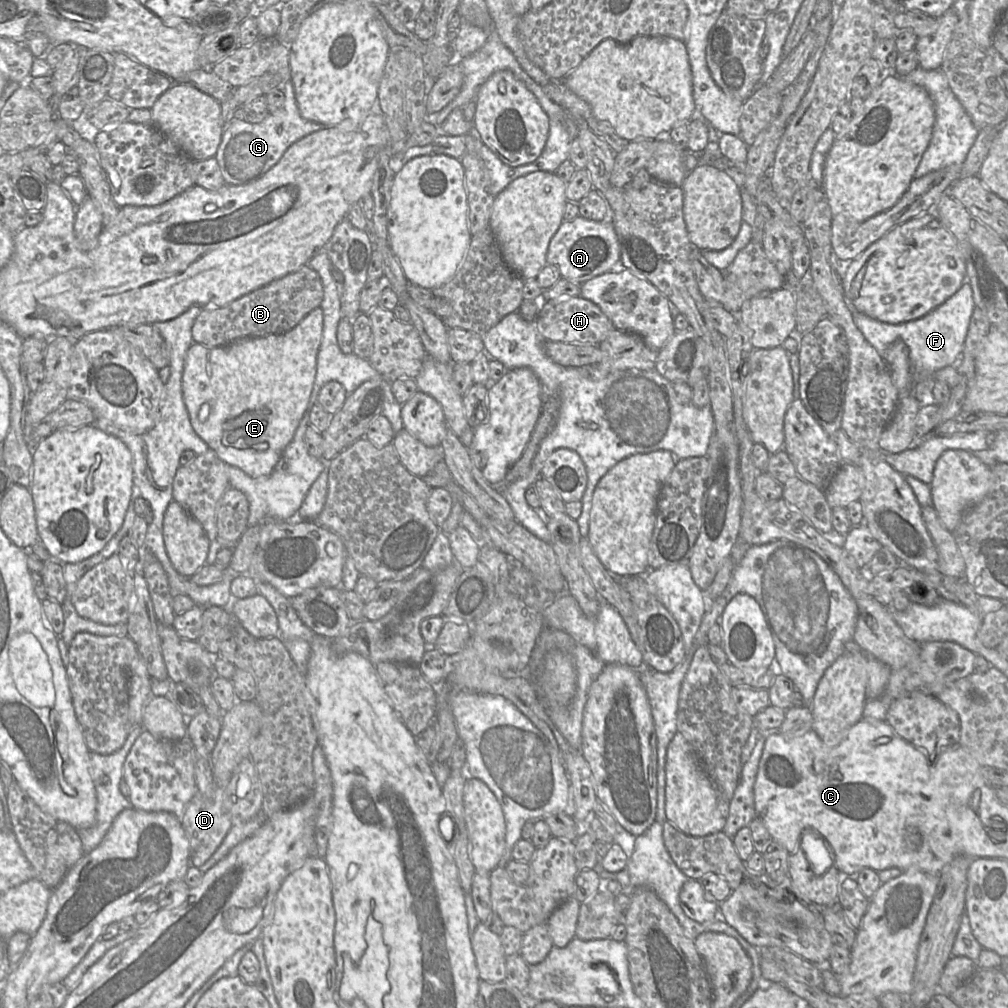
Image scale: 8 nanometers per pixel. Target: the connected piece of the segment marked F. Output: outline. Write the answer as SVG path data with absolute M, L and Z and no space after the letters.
M968 281L940 306L925 316L900 324L890 324L873 319L852 308L853 321L864 338L884 357L888 346L897 339L902 340L909 350L909 360L914 381L908 393L920 403L933 403L932 375L947 366L958 364L963 352L970 320L975 308L973 291Z

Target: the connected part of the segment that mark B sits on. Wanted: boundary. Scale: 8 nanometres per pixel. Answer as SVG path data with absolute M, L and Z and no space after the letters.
M307 264L225 306L203 307L192 327L193 341L204 346L216 347L242 338L284 333L290 331L309 312L319 307L322 300L321 278Z

